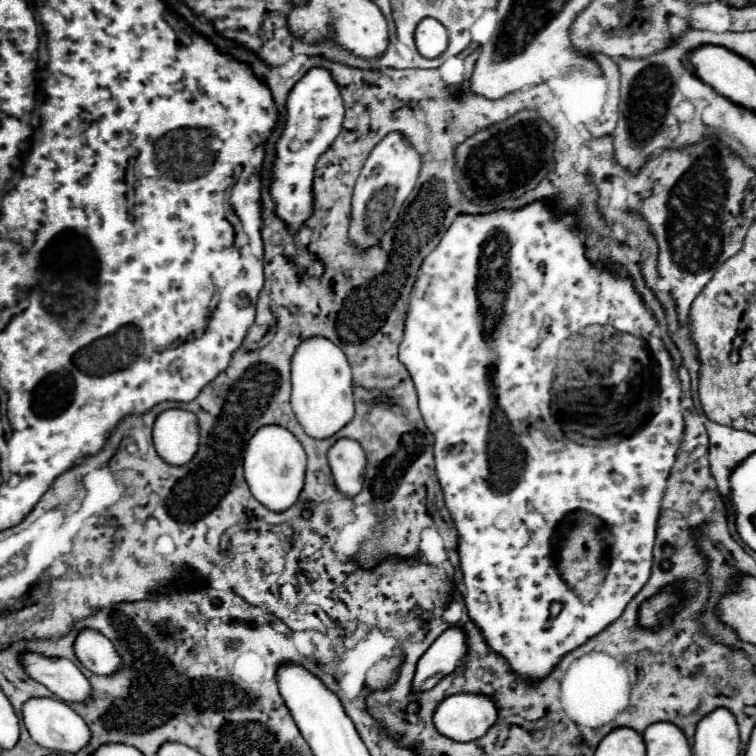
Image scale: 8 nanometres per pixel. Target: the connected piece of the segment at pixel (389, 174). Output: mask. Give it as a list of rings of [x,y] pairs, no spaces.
[[[397,132],[387,134],[369,154],[361,174],[355,182],[353,202],[351,202],[351,224],[349,224],[349,238],[357,252],[365,252],[373,246],[381,244],[381,238],[387,230],[393,228],[399,210],[407,196],[411,194],[419,176],[419,154],[407,146],[405,138]]]

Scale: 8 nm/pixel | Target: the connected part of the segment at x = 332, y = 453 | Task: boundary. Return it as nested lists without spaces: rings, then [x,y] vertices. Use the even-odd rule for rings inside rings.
[[[343,438],[329,450],[329,466],[341,494],[353,498],[361,492],[365,480],[365,454],[359,442]]]

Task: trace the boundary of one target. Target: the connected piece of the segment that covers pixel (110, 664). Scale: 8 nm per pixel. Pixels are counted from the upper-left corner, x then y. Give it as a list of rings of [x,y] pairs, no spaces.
[[[83,630],[75,640],[75,654],[81,664],[99,676],[113,676],[123,670],[123,660],[109,638],[97,630]]]

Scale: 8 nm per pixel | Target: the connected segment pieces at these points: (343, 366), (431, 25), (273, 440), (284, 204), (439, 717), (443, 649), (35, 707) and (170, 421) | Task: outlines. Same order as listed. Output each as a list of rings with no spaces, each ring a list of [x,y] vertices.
[[[311,338],[297,346],[291,360],[291,406],[307,436],[325,440],[353,420],[353,382],[345,354],[327,338]]]
[[[425,18],[419,22],[415,30],[415,44],[421,56],[425,58],[437,58],[447,48],[447,30],[441,22],[435,22],[433,18]]]
[[[263,426],[251,438],[245,450],[245,480],[251,488],[251,494],[271,512],[289,510],[301,490],[305,480],[305,450],[299,440],[283,426]]]
[[[309,70],[287,96],[287,116],[283,132],[275,144],[275,162],[269,184],[269,194],[275,202],[275,216],[285,222],[291,234],[299,232],[313,214],[313,172],[317,158],[339,136],[343,124],[343,100],[335,80],[327,70]]]
[[[453,694],[439,702],[433,724],[439,734],[455,742],[471,742],[491,728],[495,714],[495,706],[479,694]]]
[[[447,628],[419,658],[411,682],[411,692],[417,694],[431,690],[441,678],[457,670],[465,652],[467,648],[463,646],[463,630]]]
[[[31,698],[23,704],[23,720],[31,738],[35,738],[35,742],[41,744],[43,748],[57,752],[57,754],[63,754],[63,752],[75,754],[81,748],[85,748],[91,740],[91,730],[85,724],[85,720],[75,710],[71,710],[71,706],[65,704],[63,700]]]
[[[179,408],[159,414],[153,426],[153,442],[157,454],[171,466],[191,462],[199,446],[199,424],[195,414]]]

